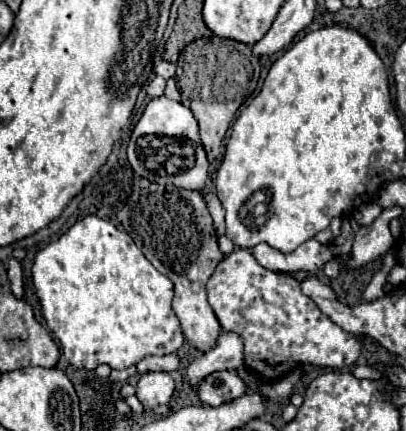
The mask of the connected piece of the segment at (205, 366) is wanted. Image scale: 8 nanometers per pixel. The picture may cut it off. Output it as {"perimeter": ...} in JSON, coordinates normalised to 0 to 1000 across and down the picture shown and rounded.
{"perimeter":[[[542,773],[537,796],[527,810],[488,828],[468,852],[463,852],[463,879],[473,893],[493,893],[493,884],[542,856],[591,856],[601,847],[601,796],[591,791],[586,773]]]}

